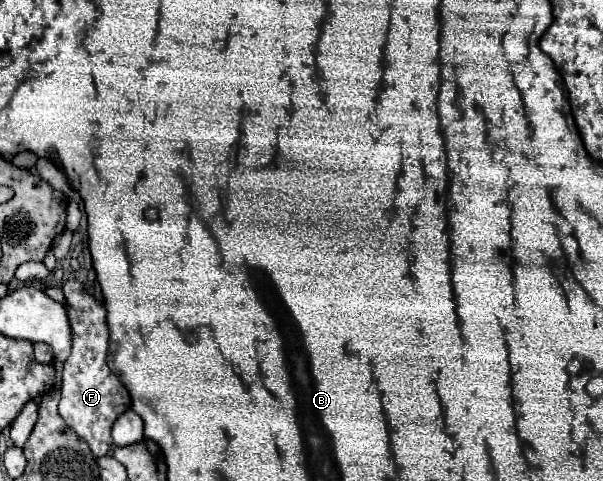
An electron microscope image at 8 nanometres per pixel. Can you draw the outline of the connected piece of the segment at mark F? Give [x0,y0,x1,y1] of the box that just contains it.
[60,281,130,457]

